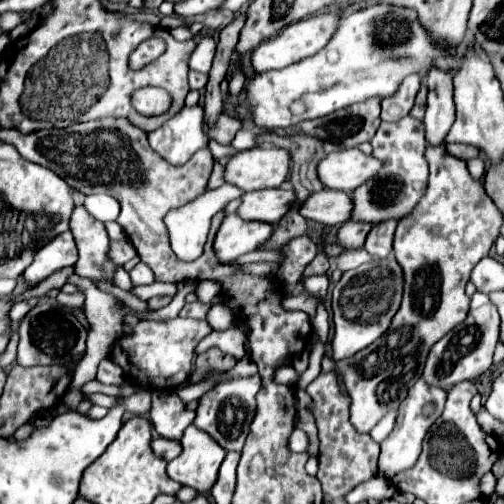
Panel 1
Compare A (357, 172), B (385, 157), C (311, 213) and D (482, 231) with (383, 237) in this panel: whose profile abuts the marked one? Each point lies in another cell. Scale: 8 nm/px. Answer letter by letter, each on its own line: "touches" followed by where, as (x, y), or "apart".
A: apart
B: touches (384, 221)
C: apart
D: touches (394, 237)

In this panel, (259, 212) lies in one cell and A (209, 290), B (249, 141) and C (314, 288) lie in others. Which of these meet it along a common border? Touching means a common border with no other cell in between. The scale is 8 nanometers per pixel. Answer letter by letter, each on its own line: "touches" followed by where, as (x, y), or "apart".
A: apart
B: apart
C: apart

